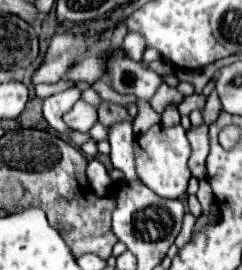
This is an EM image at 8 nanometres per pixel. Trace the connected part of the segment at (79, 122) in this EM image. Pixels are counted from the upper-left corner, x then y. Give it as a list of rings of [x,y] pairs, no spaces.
[[[80,99],[76,101],[76,105],[68,113],[64,113],[62,119],[68,127],[86,133],[96,123],[96,109]]]

